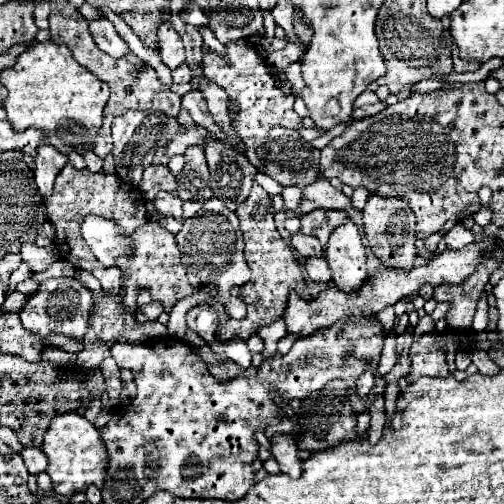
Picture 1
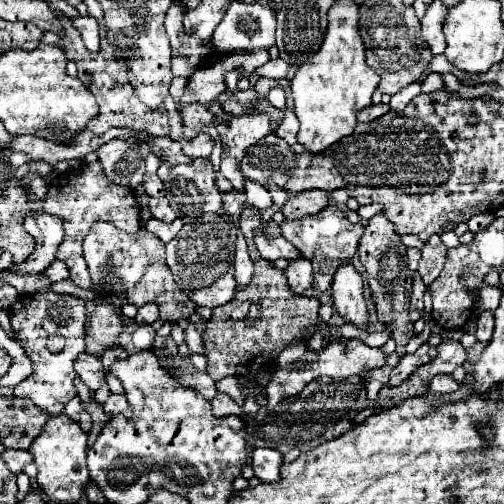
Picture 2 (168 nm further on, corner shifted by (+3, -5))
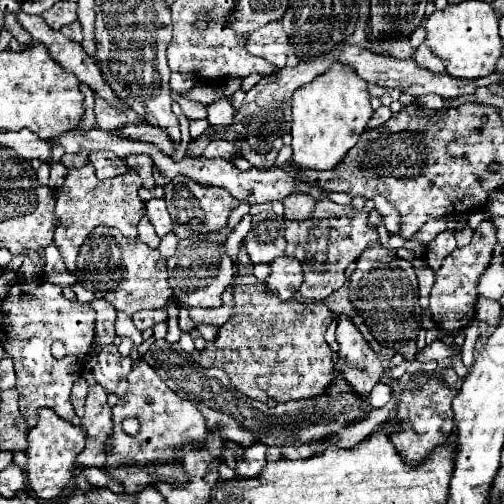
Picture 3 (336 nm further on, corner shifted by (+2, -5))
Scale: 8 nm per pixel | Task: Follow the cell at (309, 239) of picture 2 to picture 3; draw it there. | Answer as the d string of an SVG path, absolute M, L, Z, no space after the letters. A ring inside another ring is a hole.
M330 199L319 200L304 221L286 221L286 253L288 257L300 261L304 271L304 281L300 285L300 295L304 299L322 301L346 283L346 269L360 253L378 241L378 231L368 223L366 209L354 209L352 205L338 205Z

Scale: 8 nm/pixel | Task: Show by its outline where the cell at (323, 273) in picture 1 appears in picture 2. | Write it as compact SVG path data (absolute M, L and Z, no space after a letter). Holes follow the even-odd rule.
M299 257L297 261L291 261L289 267L285 269L285 273L287 273L289 287L295 295L301 295L303 291L313 287L313 267L311 267L309 259Z

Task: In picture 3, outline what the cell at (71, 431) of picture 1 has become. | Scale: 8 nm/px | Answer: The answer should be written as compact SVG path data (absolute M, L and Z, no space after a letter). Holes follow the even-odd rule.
M40 409L38 423L36 423L36 427L32 427L28 431L26 437L28 437L28 447L24 453L28 457L26 473L28 473L30 489L44 501L56 501L62 495L68 481L76 473L74 459L84 449L84 443L86 443L84 429L74 427L66 419L60 419L52 409Z

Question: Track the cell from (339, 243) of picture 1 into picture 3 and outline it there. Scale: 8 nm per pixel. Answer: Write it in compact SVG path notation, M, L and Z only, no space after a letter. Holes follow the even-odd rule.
M340 315L340 325L336 331L338 349L338 371L344 381L352 387L352 393L366 399L376 383L380 383L384 369L372 347L364 341L360 331L348 321L346 315Z

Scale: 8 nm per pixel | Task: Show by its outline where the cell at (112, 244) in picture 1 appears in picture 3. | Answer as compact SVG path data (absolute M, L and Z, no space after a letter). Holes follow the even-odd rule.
M92 229L80 247L76 263L76 277L84 289L92 291L96 299L110 301L118 311L128 315L142 309L164 309L168 301L174 301L174 293L168 285L166 261L160 253L138 239L126 239L118 229Z

